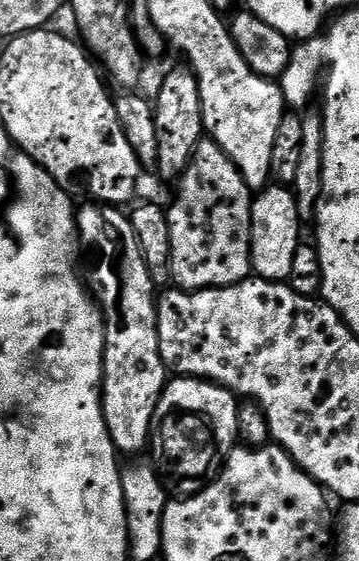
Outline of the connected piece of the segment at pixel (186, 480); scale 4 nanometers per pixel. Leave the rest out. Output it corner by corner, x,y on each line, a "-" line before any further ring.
181,376
168,380
157,403
153,445
159,448
158,472
164,478
176,477
176,494
199,493
208,481
218,477
239,441
239,407
236,394
213,381

